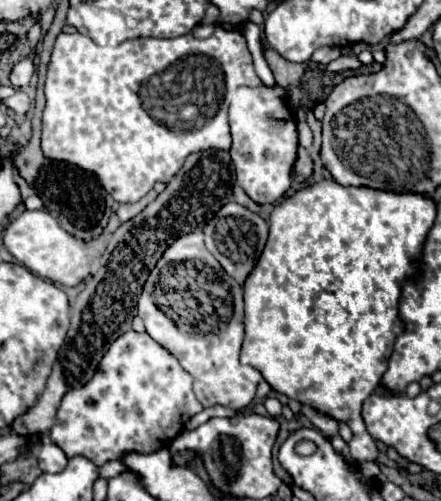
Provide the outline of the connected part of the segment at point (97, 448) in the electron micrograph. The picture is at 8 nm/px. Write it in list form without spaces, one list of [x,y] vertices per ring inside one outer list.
[[[127,330],[109,346],[97,364],[93,378],[85,386],[69,390],[67,396],[63,396],[49,438],[65,452],[65,456],[85,456],[93,464],[103,466],[105,462],[119,460],[129,452],[149,454],[161,450],[183,430],[185,418],[189,420],[201,410],[203,406],[193,394],[193,378],[181,368],[177,358],[159,342],[155,342],[147,332],[139,334],[135,330]]]

